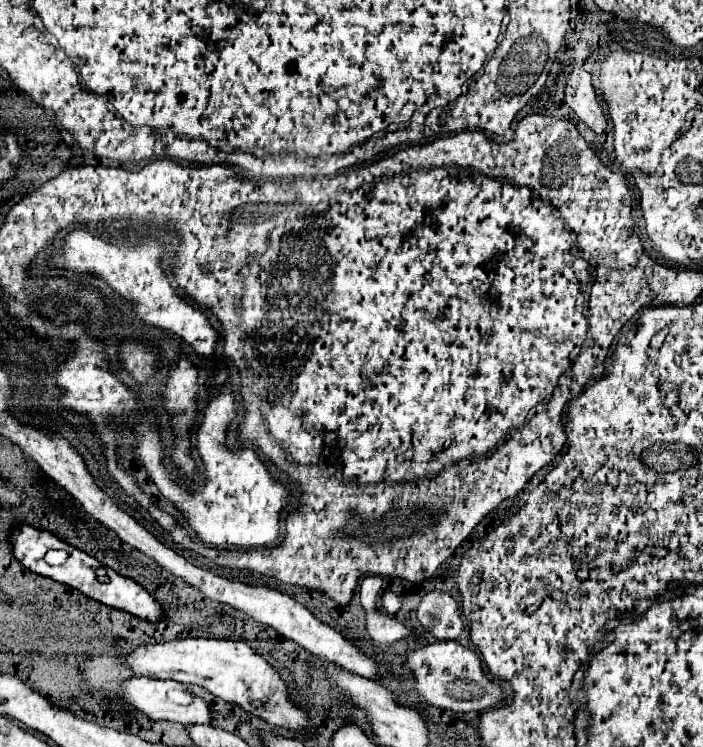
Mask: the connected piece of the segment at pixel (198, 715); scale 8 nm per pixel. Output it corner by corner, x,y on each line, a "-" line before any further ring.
132,677
130,681
124,683
124,699
150,719
168,719
182,725
204,725
204,723
212,723
214,719
214,711
210,709
210,705
178,681

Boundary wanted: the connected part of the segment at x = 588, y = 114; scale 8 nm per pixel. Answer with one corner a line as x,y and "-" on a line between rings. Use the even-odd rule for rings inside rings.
574,69
568,77
566,85
566,105
574,109
574,113
596,133
602,135
606,129
606,117
602,105
596,97
592,75
584,69

